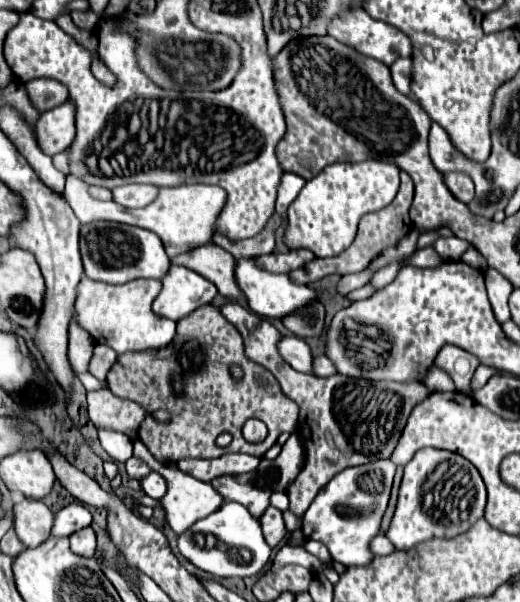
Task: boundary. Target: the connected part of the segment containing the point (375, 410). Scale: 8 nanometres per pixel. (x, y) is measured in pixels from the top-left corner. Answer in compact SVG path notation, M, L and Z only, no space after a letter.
M228 301L226 306L220 308L220 312L242 334L246 356L268 368L280 382L284 394L300 406L298 436L306 446L306 460L300 476L286 492L290 498L290 510L294 514L302 516L304 510L308 510L316 490L320 490L320 486L324 486L324 482L328 482L336 470L392 456L412 408L418 404L418 400L428 396L428 390L422 382L400 384L388 380L350 378L342 374L328 378L300 374L292 370L292 366L288 366L288 362L280 356L278 342L282 340L282 334L266 318L242 308L235 301Z

